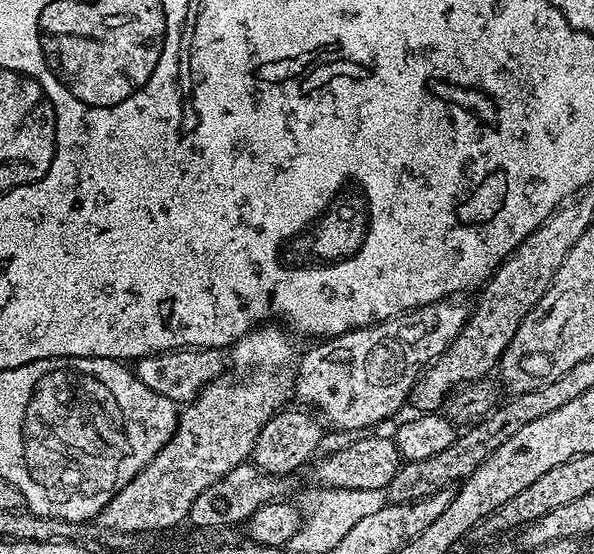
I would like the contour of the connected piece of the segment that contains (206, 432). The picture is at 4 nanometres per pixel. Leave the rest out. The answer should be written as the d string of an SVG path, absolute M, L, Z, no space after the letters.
M266 323L251 330L245 337L240 337L231 347L231 365L237 368L237 374L211 382L194 401L180 410L175 431L159 455L155 455L155 459L151 459L151 463L147 463L147 467L143 467L143 471L139 471L139 475L135 475L135 479L131 479L131 483L127 483L127 487L123 487L123 491L119 491L119 495L115 495L115 499L111 499L111 503L97 513L95 521L101 524L102 530L150 535L160 529L173 529L188 518L191 503L195 503L199 494L207 491L215 479L227 475L227 471L246 464L252 458L255 439L259 439L263 423L286 408L288 401L285 400L292 398L295 393L299 348L284 328L276 327L281 328Z

